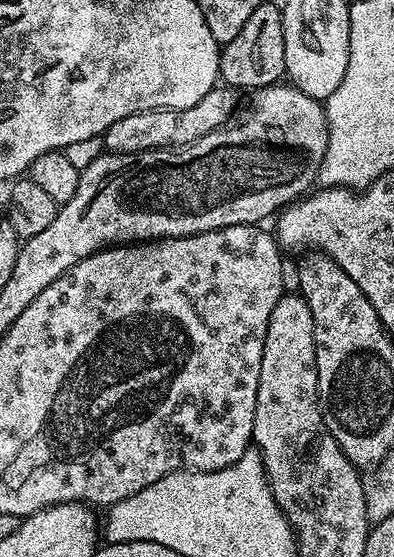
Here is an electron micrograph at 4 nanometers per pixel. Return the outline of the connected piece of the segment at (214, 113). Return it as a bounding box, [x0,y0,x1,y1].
[103,85,237,155]

